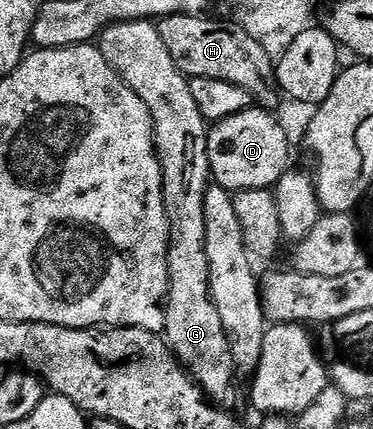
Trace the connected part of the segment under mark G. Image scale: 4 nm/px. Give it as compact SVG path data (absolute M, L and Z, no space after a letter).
M120 21L109 25L99 34L99 48L103 59L107 59L109 66L125 80L127 87L131 87L131 91L135 91L135 95L143 99L153 120L153 143L157 147L157 158L161 164L163 199L169 224L169 296L165 302L163 336L170 351L189 372L189 376L205 390L210 401L222 407L228 406L228 401L233 397L235 370L231 347L227 347L227 335L223 331L223 323L219 319L219 311L215 307L209 286L203 223L203 203L211 184L207 151L210 126L199 111L199 103L195 103L195 95L191 95L190 78L181 73L175 59L171 59L171 51L167 51L167 46L163 44L163 35L159 35L153 21Z

